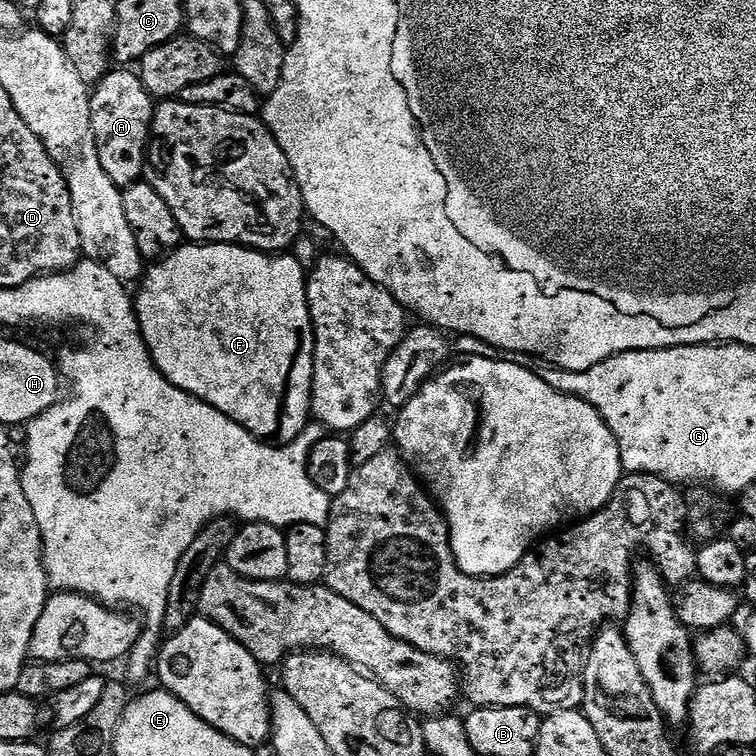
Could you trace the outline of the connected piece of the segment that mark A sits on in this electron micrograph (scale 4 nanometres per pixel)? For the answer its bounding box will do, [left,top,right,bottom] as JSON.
[90,70,154,190]

